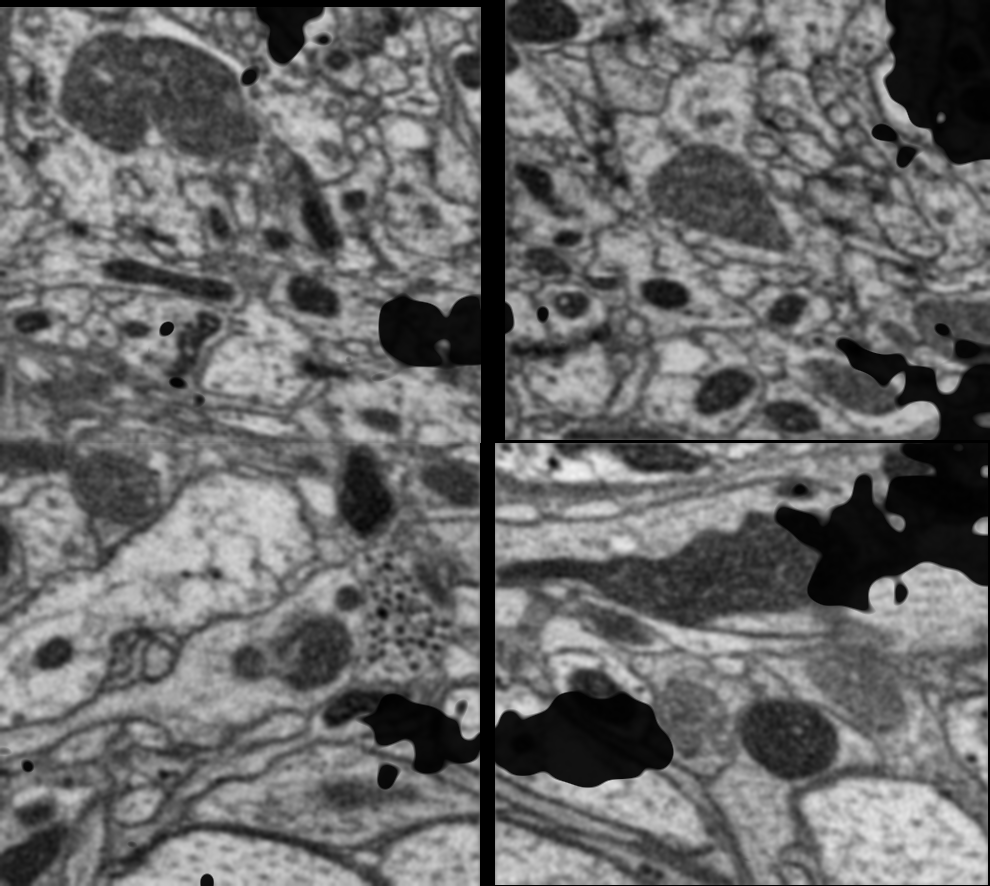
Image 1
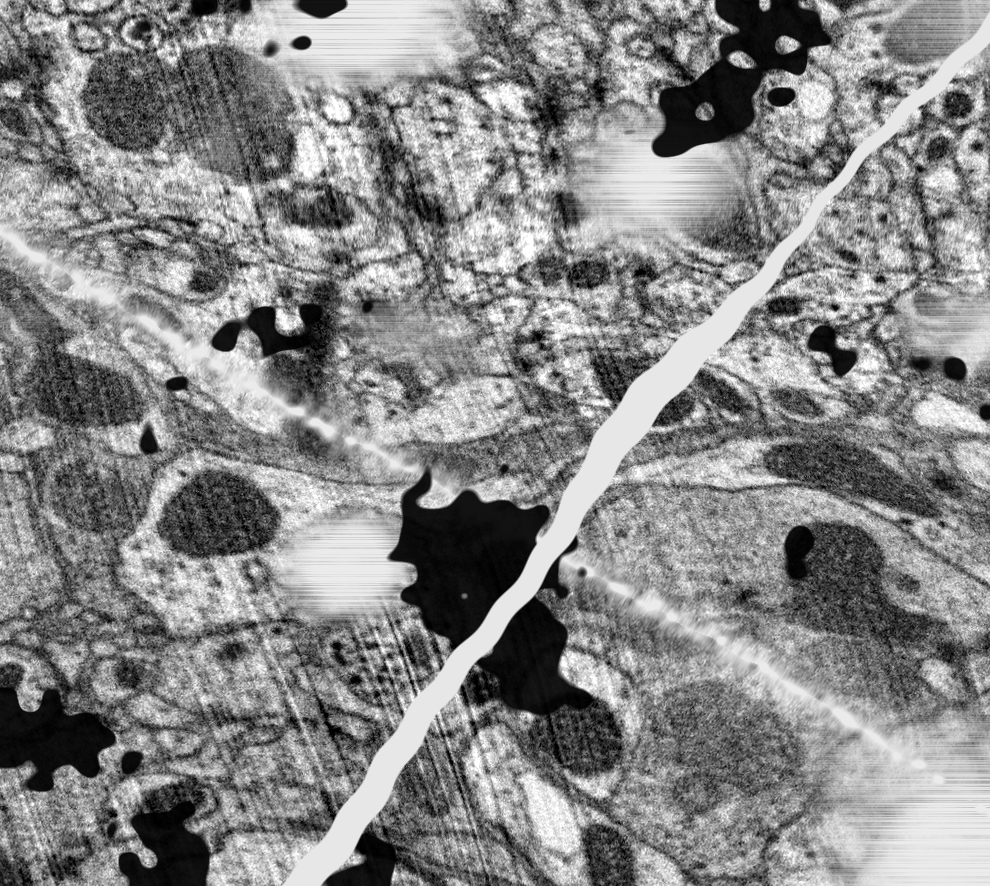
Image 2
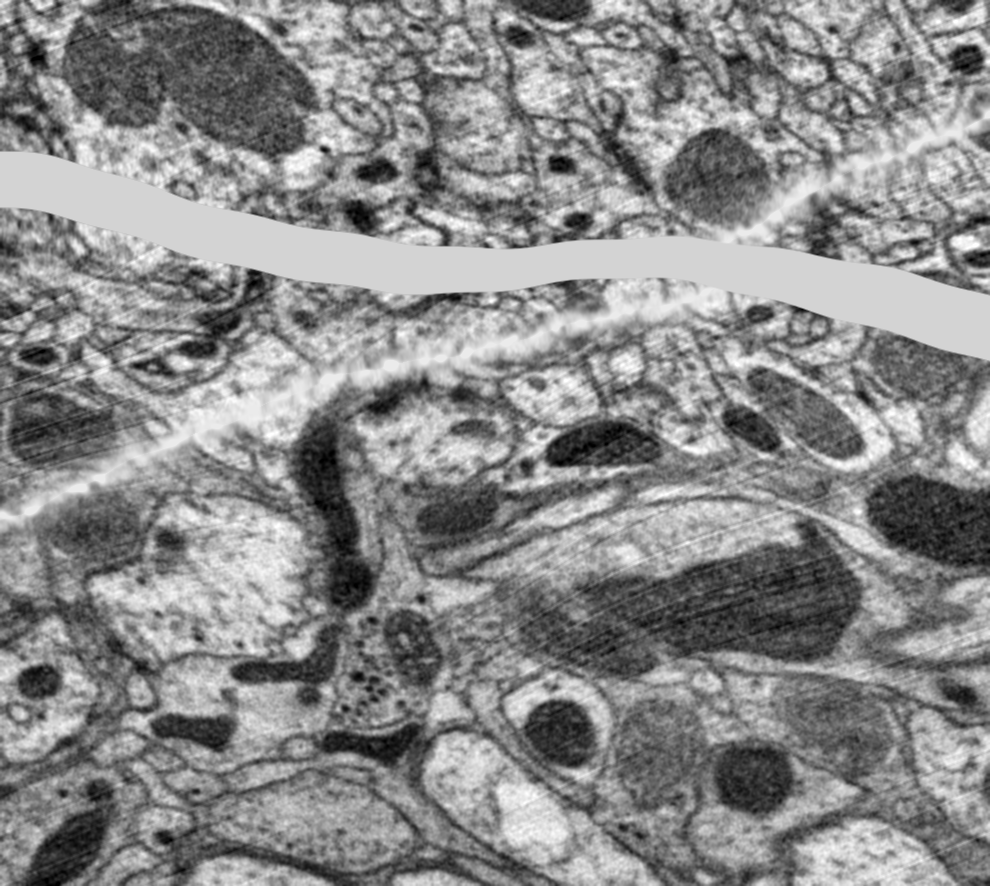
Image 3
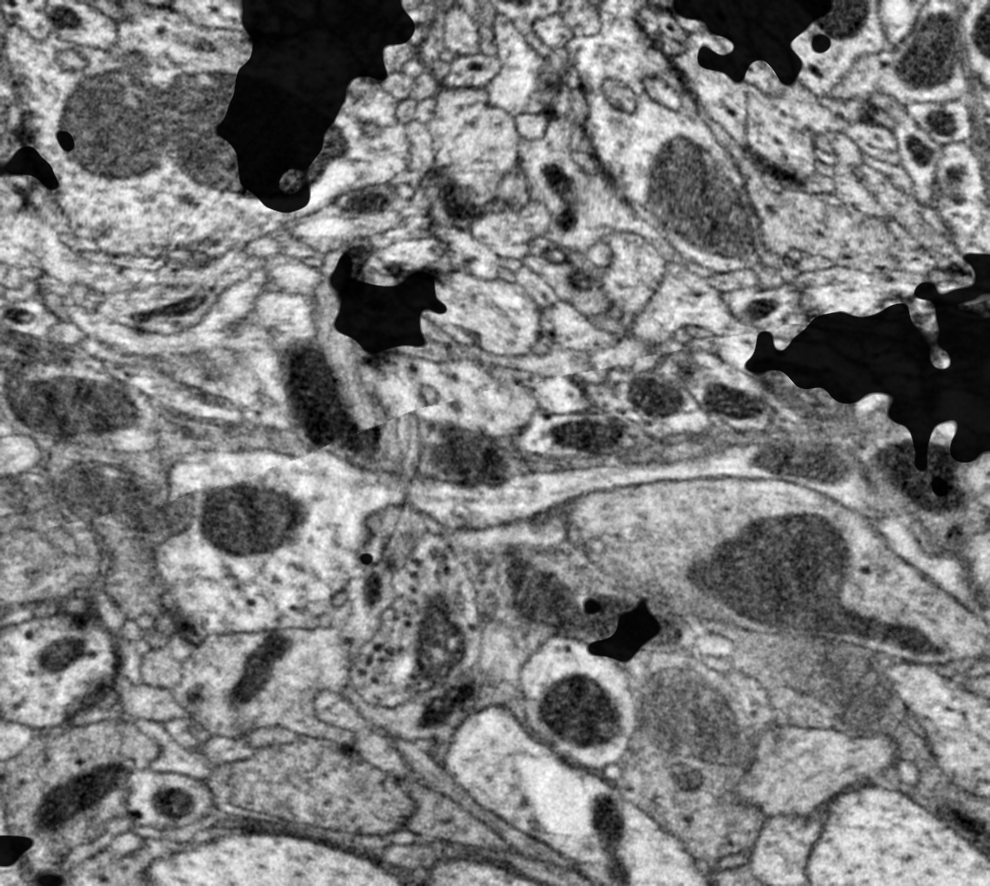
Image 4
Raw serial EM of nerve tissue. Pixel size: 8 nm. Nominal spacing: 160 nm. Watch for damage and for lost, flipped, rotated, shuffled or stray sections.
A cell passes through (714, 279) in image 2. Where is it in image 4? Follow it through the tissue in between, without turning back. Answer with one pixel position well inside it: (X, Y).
(682, 300)

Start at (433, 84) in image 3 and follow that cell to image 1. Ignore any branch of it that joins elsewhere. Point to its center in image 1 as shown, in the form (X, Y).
(456, 173)

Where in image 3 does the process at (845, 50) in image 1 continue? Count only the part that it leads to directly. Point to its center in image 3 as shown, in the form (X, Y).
(880, 47)

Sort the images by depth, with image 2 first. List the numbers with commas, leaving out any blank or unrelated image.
2, 4, 3, 1

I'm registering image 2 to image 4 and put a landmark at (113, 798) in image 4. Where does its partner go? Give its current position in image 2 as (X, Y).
(92, 803)

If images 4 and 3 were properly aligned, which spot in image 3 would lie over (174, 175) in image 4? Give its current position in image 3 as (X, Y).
(180, 126)

